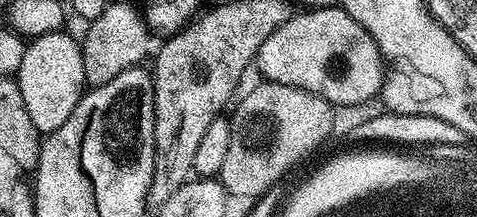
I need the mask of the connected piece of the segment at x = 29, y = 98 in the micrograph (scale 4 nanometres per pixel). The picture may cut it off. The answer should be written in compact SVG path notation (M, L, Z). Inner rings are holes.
M66 31L45 33L33 38L24 51L24 59L18 68L16 82L20 94L23 95L29 118L39 132L42 135L54 133L60 127L64 127L64 119L72 115L84 92L86 80L81 44L75 38L73 41Z

